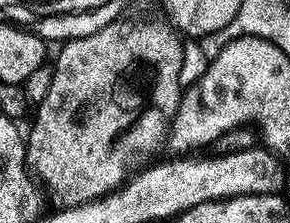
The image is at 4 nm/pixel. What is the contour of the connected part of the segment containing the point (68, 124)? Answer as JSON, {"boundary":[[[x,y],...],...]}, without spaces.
{"boundary":[[[121,16],[90,36],[72,39],[61,47],[63,50],[52,66],[47,95],[37,103],[34,123],[24,141],[27,167],[63,207],[79,206],[117,189],[128,178],[126,161],[133,154],[152,149],[167,135],[184,93],[184,82],[181,82],[183,39],[169,21],[159,18]]]}

